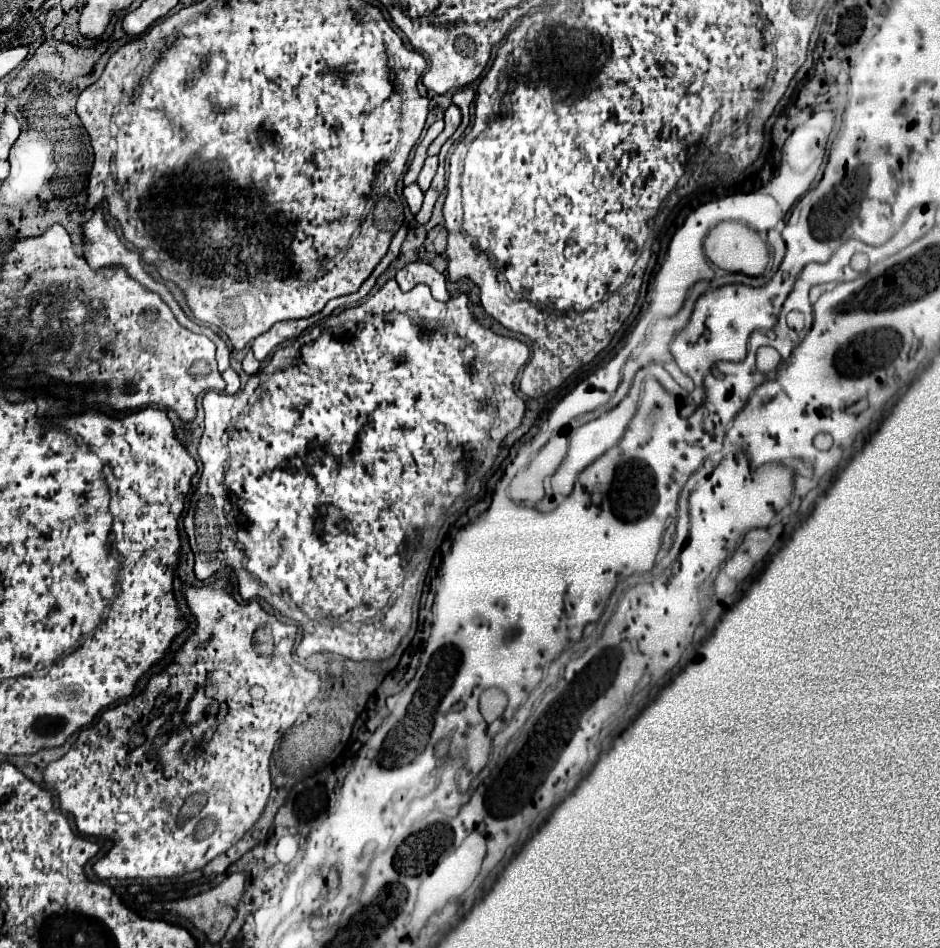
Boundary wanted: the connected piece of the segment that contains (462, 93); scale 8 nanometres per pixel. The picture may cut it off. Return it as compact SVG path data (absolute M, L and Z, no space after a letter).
M463 87L453 95L453 103L461 109L463 119L469 119L469 107L473 103L473 97L475 97L475 91L471 87Z

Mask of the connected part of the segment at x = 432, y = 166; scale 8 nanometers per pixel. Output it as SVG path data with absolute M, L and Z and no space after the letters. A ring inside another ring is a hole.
M427 157L425 165L423 165L421 173L419 173L419 179L417 179L417 183L419 183L419 187L421 187L423 191L427 191L427 189L429 189L429 185L431 185L431 179L433 179L435 171L437 171L437 157Z

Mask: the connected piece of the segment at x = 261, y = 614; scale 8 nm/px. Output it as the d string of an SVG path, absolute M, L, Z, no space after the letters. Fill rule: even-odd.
M217 579L217 581L207 583L207 585L203 585L203 587L195 587L195 585L189 585L189 583L181 583L181 591L183 591L183 597L187 599L189 611L191 611L191 615L193 615L195 631L193 631L193 635L187 639L184 645L181 645L179 650L175 652L174 661L164 665L163 671L157 673L157 675L149 677L149 681L147 681L147 686L143 692L133 696L133 699L129 699L127 703L121 703L117 705L117 707L104 710L104 713L102 713L99 718L99 723L93 725L93 727L89 727L89 729L85 729L85 731L81 731L79 737L77 737L77 741L71 745L71 749L69 749L61 759L49 763L49 765L45 767L45 771L43 771L43 781L45 781L45 785L49 785L49 787L53 787L53 789L57 791L61 811L67 811L67 813L71 813L71 815L75 817L75 825L77 825L79 833L87 833L89 837L97 837L97 839L111 839L111 849L109 849L109 853L103 855L101 859L97 859L97 861L93 863L93 873L95 873L101 881L105 881L105 879L153 879L153 877L157 877L157 879L167 877L167 879L169 879L169 877L181 877L181 875L185 875L185 873L203 869L211 859L215 859L217 855L225 853L231 845L235 845L235 843L259 821L259 817L261 817L261 813L265 811L265 805L267 805L267 801L269 801L269 793L271 793L273 789L271 773L269 773L269 763L271 763L271 755L273 755L275 743L277 743L277 741L285 735L285 731L297 721L297 717L305 711L305 707L321 693L321 685L323 685L321 675L319 675L319 673L309 673L309 669L307 669L305 665L297 663L297 661L293 659L293 655L291 655L293 645L295 645L295 637L297 637L297 625L283 625L275 615L265 613L265 609L263 609L257 601L251 601L251 603L245 603L245 605L243 605L243 603L237 603L235 597L233 597L233 587L231 587L229 579ZM205 671L211 671L211 673L213 673L213 681L209 681L207 687L205 687L207 695L209 695L211 699L217 699L217 701L227 701L227 705L229 705L227 719L225 719L225 723L221 723L221 725L217 727L217 731L215 731L211 743L207 745L205 753L203 753L199 759L191 759L191 761L187 759L187 763L181 763L181 765L177 767L177 777L175 777L175 779L165 779L165 777L163 777L163 771L161 771L161 767L155 763L155 759L141 759L141 765L143 765L143 761L145 761L145 769L135 769L135 767L139 767L139 761L133 763L133 765L131 765L131 763L125 763L125 765L117 763L117 751L123 751L123 753L127 755L127 749L133 747L133 745L137 745L137 741L139 741L141 731L137 731L135 735L129 735L129 737L127 737L129 727L131 727L133 723L137 723L139 719L147 721L147 719L153 719L153 717L157 717L157 715L161 713L161 709L155 707L157 695L159 695L159 693L167 693L167 695L171 695L171 697L177 697L177 699L179 699L179 705L177 705L171 713L183 713L187 701L189 701L189 699L193 697L193 693L195 693L197 683L205 683ZM253 685L261 685L261 687L265 689L265 695L263 695L261 699L253 699L253 697L249 695L249 689L251 689ZM183 805L185 805L185 823L179 825L177 817L179 817L179 811L181 811Z

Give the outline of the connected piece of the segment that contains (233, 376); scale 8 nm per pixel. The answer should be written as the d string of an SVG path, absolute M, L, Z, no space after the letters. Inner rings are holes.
M227 369L227 371L223 371L221 375L223 375L225 383L227 383L225 393L227 393L227 395L235 395L235 393L239 391L239 375L237 375L233 369Z

